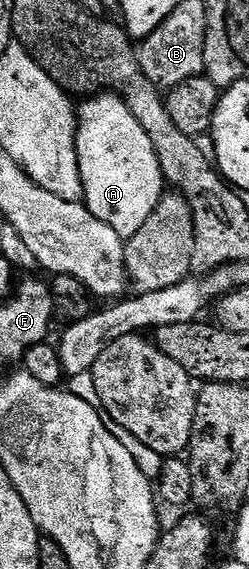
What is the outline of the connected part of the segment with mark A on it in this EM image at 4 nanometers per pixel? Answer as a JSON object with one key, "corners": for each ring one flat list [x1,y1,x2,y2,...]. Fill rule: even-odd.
{"corners":[[112,93,90,95,85,103,76,108,77,112,77,160,79,161,79,177,83,181,83,202,87,210,93,214,103,225,111,225,119,237,128,240,143,229,143,221,151,217,155,205,159,203,162,195,166,194,167,184,163,173,159,169,159,157,155,157,155,149,150,139,139,125,135,113,127,109,121,96]]}

